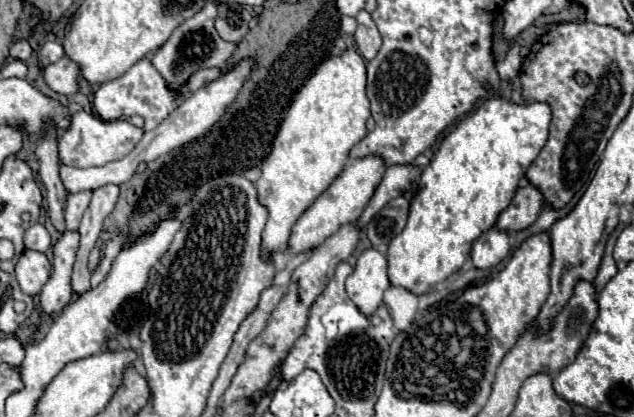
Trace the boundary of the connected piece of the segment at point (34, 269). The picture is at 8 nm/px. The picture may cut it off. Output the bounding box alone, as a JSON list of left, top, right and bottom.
[16,250,52,296]

